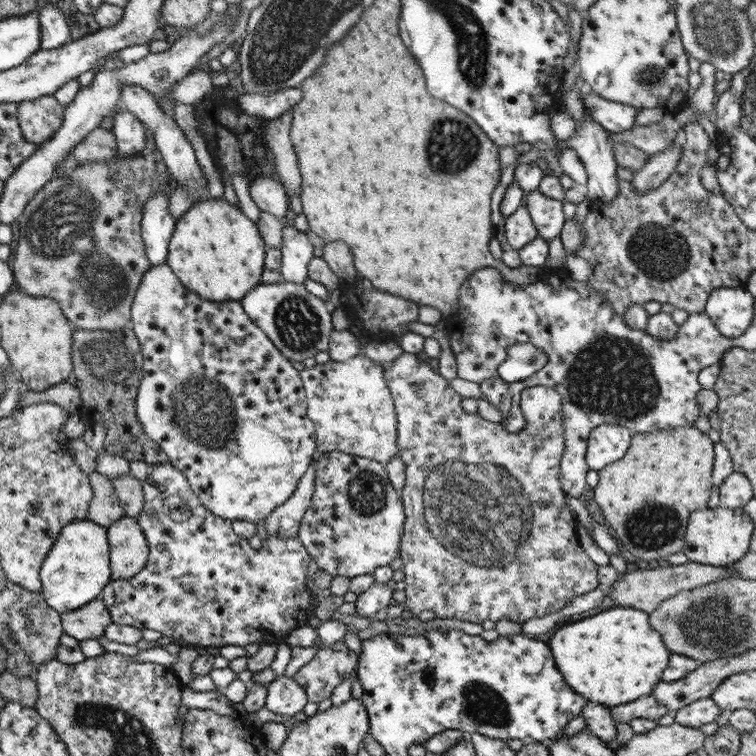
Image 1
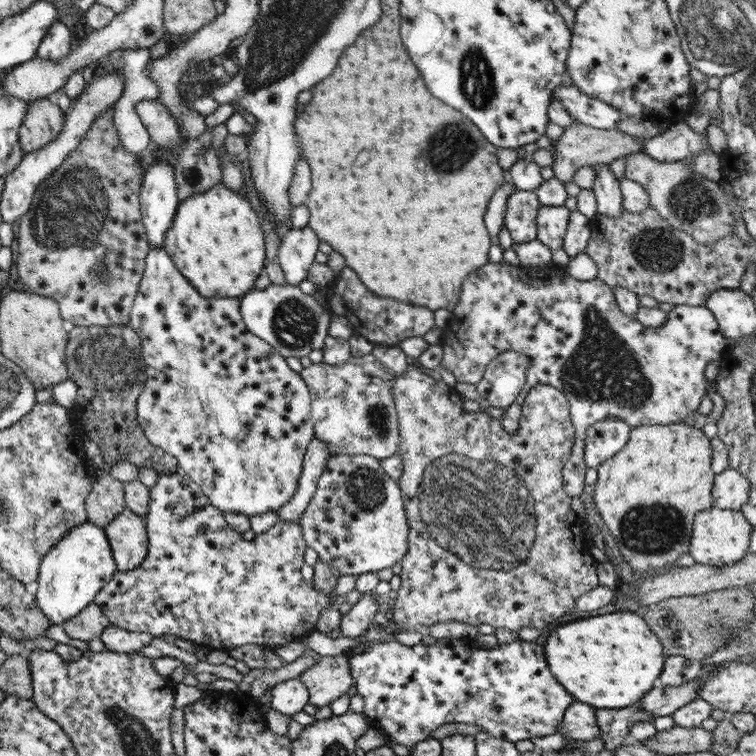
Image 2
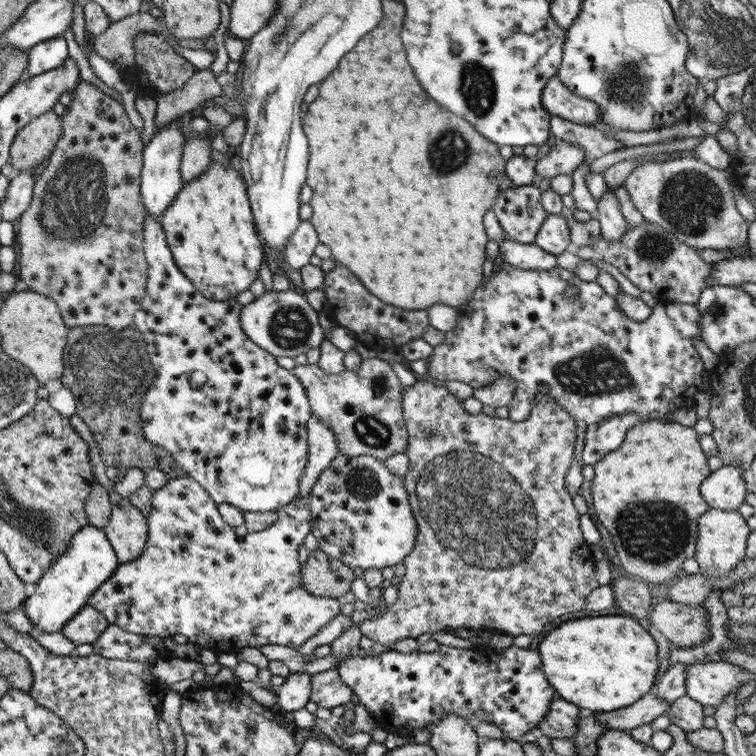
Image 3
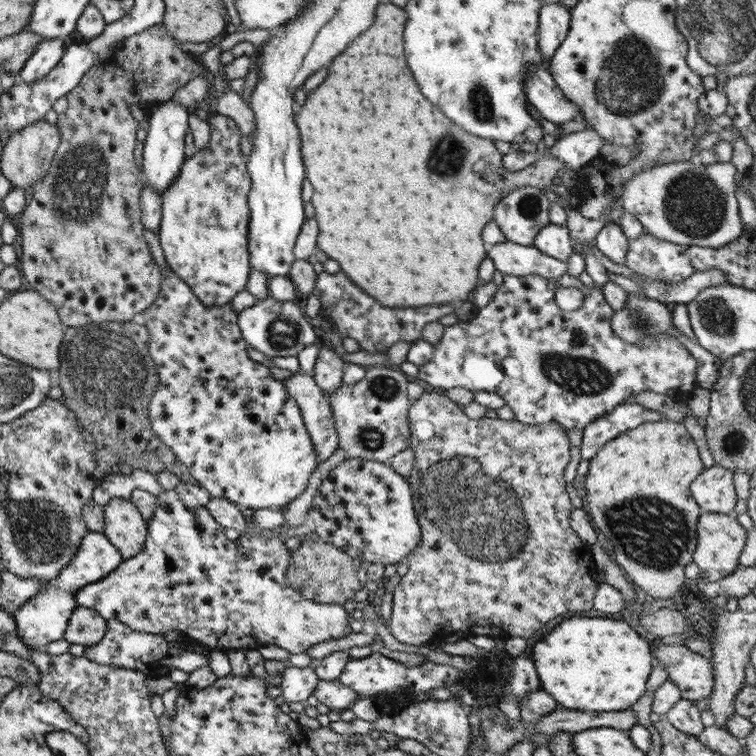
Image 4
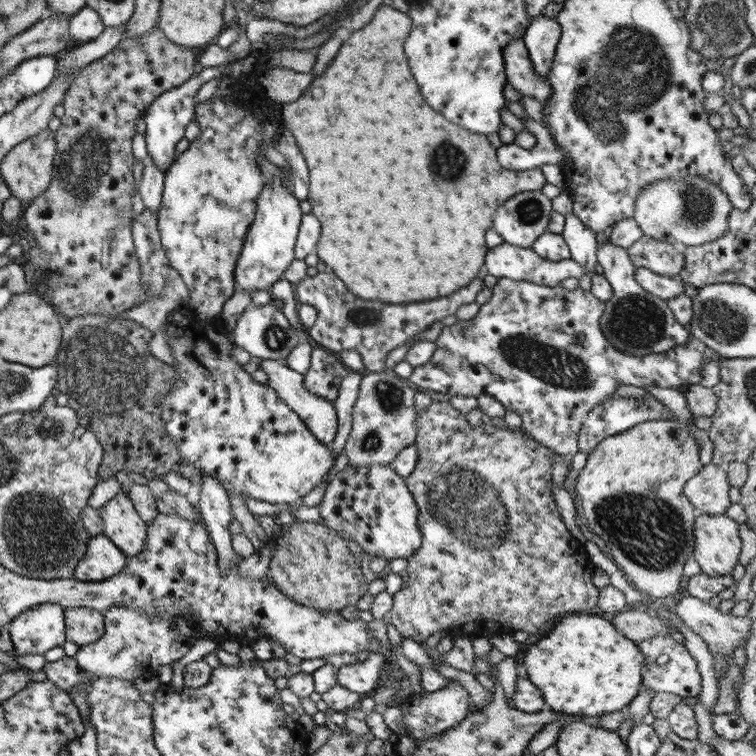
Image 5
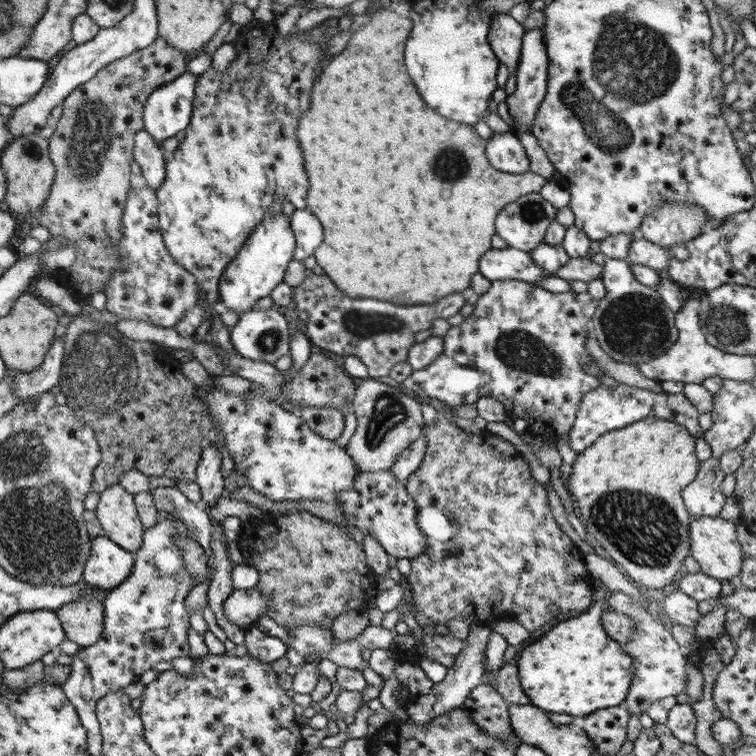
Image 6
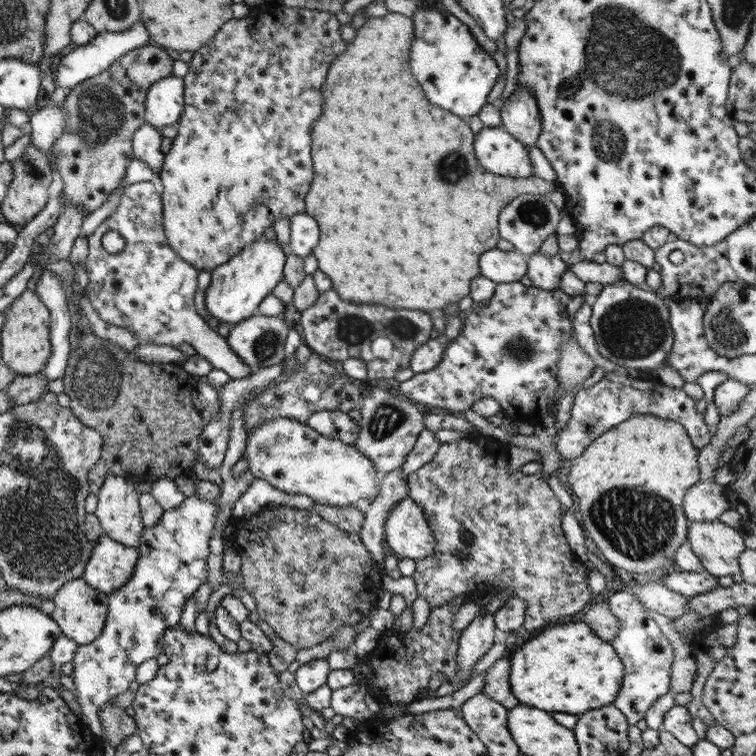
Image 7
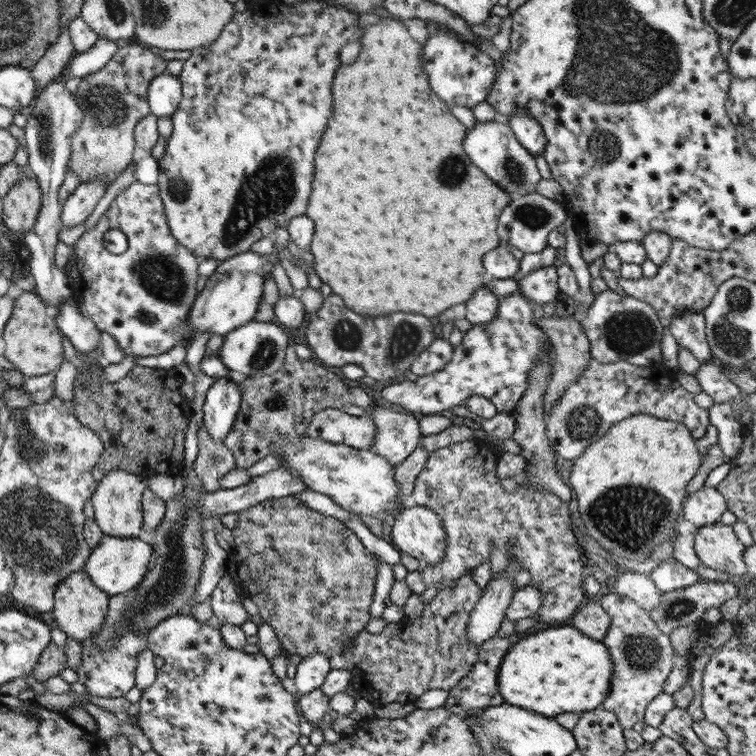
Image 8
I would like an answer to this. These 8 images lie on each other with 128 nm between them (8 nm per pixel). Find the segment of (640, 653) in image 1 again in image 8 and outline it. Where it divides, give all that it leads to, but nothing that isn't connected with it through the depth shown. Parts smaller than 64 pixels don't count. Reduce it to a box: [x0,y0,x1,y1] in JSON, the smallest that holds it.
[498,625,614,718]

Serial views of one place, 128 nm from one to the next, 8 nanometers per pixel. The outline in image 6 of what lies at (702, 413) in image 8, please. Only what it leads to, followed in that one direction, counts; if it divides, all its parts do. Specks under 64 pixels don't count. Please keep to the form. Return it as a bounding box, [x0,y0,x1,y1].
[569,384,704,454]

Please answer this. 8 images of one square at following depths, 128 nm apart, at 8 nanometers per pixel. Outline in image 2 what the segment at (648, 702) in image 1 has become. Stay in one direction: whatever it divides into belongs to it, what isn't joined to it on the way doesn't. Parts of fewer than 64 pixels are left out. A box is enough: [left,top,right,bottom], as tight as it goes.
[596,701,656,750]

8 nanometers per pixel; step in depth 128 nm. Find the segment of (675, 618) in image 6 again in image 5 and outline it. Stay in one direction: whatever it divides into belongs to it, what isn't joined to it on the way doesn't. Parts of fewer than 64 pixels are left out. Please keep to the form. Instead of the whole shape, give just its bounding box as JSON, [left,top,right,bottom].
[675,596,753,678]

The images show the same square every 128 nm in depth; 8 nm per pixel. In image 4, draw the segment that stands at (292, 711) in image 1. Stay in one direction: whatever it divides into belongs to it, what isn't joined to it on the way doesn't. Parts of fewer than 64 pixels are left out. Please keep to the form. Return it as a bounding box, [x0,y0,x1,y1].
[281,667,319,706]

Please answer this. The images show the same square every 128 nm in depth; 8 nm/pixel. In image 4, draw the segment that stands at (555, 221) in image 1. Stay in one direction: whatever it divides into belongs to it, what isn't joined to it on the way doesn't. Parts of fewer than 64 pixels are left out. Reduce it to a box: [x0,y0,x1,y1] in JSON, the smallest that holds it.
[533,223,573,262]

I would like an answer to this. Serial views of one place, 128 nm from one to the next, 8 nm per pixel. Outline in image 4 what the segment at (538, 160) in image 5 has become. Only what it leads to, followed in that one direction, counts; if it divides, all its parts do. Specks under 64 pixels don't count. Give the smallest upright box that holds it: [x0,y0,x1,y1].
[502,129,604,172]

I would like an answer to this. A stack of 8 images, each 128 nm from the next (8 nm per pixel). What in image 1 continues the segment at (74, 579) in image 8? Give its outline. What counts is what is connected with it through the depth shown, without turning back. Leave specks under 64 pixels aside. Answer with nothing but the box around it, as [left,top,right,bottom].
[61,598,112,641]

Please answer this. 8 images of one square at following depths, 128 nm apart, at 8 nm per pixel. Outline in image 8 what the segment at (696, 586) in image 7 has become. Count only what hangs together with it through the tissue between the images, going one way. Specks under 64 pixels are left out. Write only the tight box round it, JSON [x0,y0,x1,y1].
[649,558,703,594]

